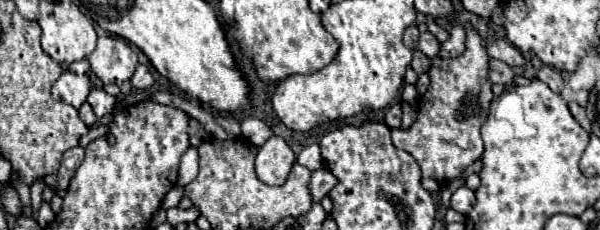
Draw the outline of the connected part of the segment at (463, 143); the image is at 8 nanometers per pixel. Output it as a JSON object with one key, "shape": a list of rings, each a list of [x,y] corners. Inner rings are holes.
{"shape":[[[465,24],[465,32],[467,32],[467,42],[465,42],[467,50],[465,50],[465,54],[461,54],[459,58],[453,58],[453,60],[441,60],[439,58],[439,46],[441,44],[437,42],[437,38],[431,32],[425,32],[425,34],[419,36],[419,50],[425,52],[433,60],[433,66],[429,70],[431,86],[425,92],[425,96],[419,99],[417,122],[409,130],[401,130],[401,128],[391,130],[393,144],[399,150],[409,152],[417,160],[417,164],[423,172],[423,178],[433,178],[439,184],[447,184],[449,180],[457,178],[467,166],[471,166],[483,154],[483,140],[481,140],[479,130],[481,130],[481,124],[487,120],[489,104],[491,104],[491,98],[493,98],[491,82],[489,82],[489,76],[487,76],[489,56],[485,52],[485,46],[483,46],[479,34],[469,24]]]}

